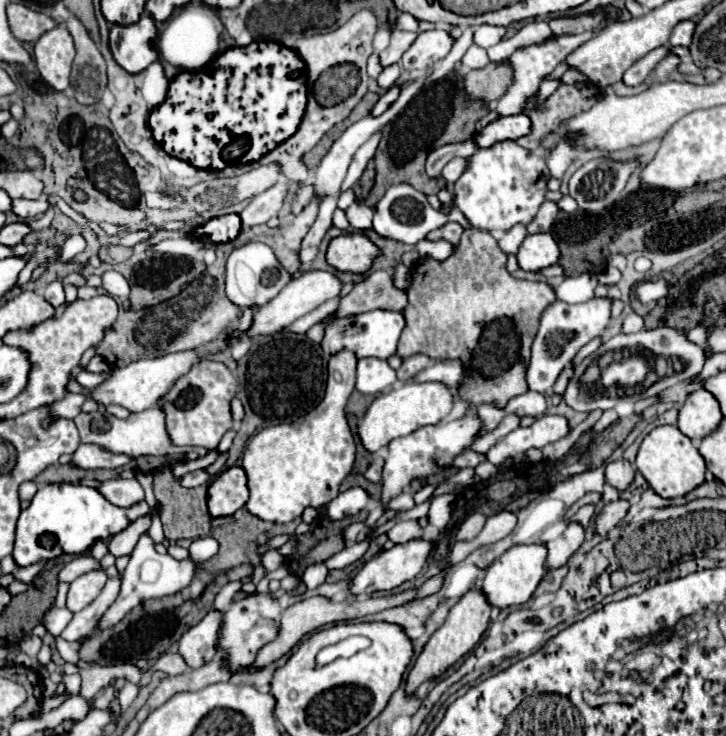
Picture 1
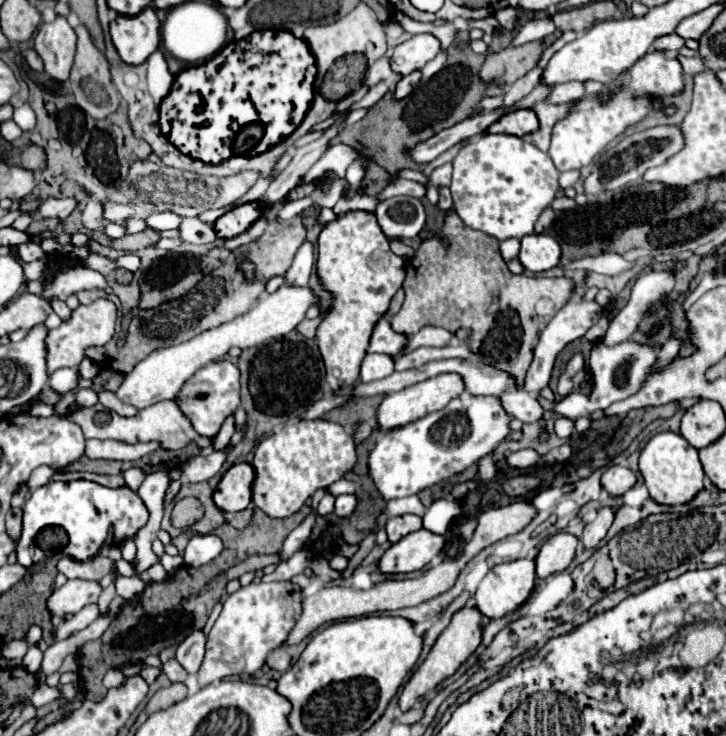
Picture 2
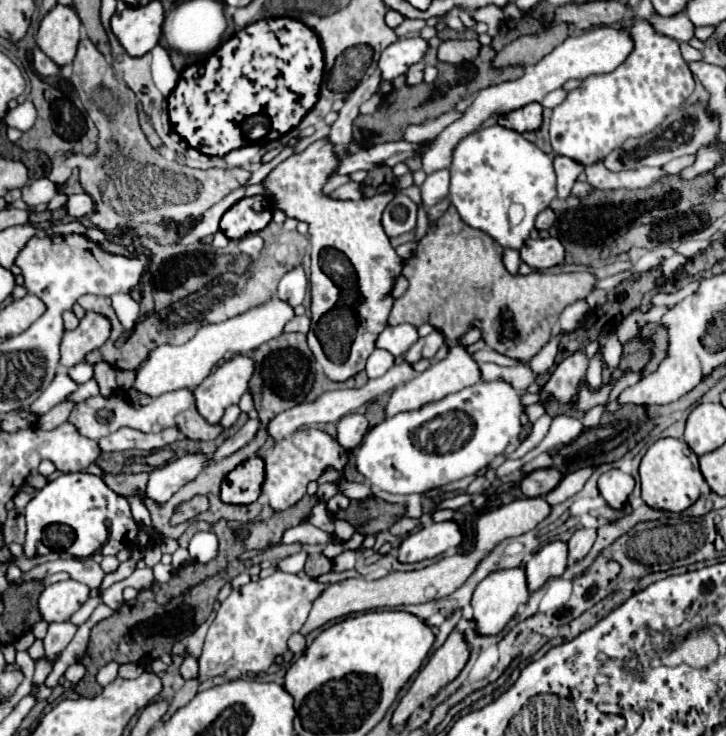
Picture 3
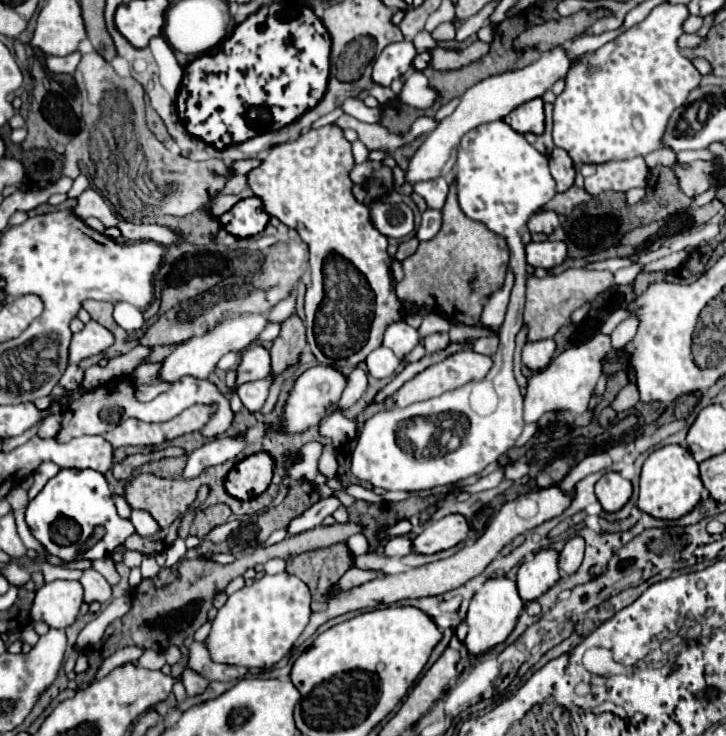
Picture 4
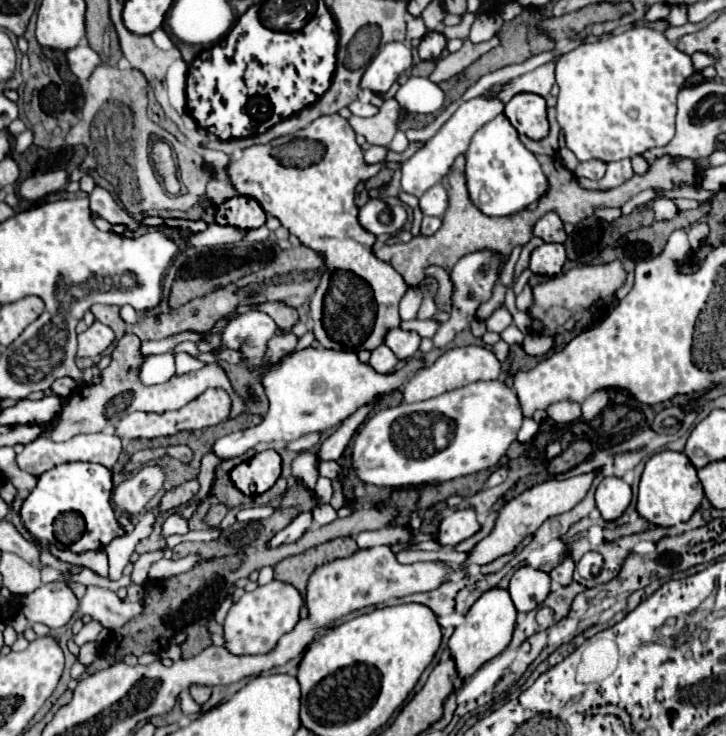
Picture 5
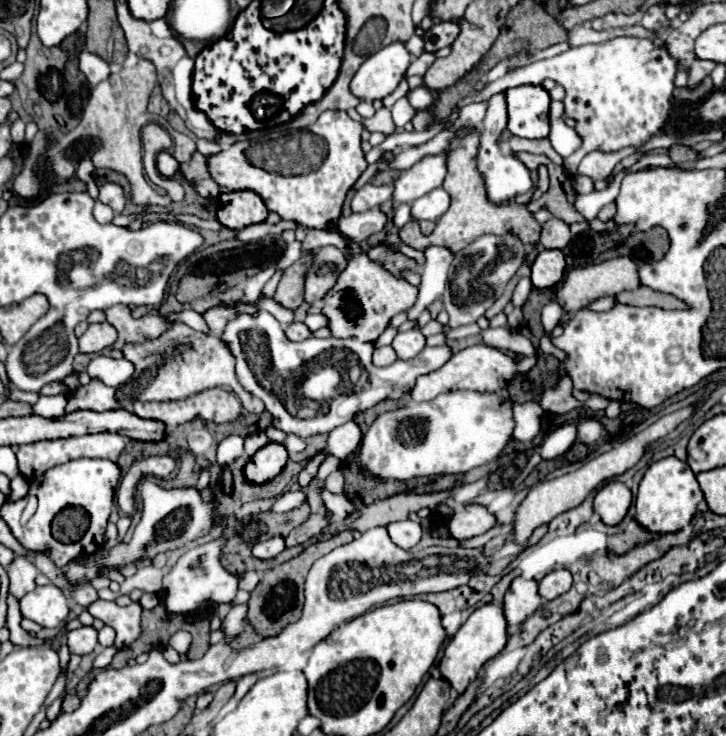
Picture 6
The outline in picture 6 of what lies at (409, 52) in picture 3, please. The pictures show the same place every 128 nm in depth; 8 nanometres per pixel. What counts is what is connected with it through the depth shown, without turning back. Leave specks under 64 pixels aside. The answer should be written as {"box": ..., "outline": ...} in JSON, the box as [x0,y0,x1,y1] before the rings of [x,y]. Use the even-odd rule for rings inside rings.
{"box":[350,42,410,100],"outline":[[[402,42],[384,46],[368,56],[350,82],[350,92],[360,100],[382,100],[396,90],[410,66],[410,54]]]}

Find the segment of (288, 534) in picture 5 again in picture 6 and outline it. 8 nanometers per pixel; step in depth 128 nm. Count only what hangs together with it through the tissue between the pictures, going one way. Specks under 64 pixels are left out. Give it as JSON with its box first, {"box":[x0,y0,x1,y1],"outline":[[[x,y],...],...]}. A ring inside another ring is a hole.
{"box":[252,536,284,560],"outline":[[[276,536],[276,538],[270,538],[266,542],[256,544],[252,548],[252,556],[258,560],[270,560],[270,558],[278,556],[282,550],[284,550],[284,540],[280,536]]]}

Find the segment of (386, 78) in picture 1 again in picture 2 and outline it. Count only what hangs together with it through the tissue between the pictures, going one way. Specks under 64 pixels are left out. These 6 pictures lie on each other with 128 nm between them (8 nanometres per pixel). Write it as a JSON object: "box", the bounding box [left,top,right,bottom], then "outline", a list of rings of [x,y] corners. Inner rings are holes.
{"box":[360,82,388,108],"outline":[[[380,82],[380,84],[376,84],[364,98],[362,98],[362,102],[360,102],[360,106],[364,106],[364,108],[370,108],[370,106],[374,106],[384,94],[388,92],[388,86],[384,84],[384,82]]]}

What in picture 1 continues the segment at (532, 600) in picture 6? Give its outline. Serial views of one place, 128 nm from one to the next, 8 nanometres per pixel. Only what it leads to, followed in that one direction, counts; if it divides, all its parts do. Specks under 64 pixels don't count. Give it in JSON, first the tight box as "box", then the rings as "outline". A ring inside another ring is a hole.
{"box":[546,522,584,570],"outline":[[[570,522],[568,528],[562,532],[562,536],[558,536],[556,540],[548,542],[548,558],[546,558],[546,568],[554,570],[560,568],[568,562],[568,558],[582,546],[584,542],[584,528],[576,522]]]}

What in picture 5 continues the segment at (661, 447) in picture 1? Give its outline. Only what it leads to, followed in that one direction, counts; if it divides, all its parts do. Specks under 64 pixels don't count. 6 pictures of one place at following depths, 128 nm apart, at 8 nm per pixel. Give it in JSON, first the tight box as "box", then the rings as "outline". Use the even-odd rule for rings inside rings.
{"box":[638,450,704,526],"outline":[[[664,450],[654,454],[642,472],[640,490],[638,490],[638,514],[646,518],[654,526],[674,526],[678,522],[686,522],[704,498],[702,484],[696,476],[696,468],[688,460],[686,454]]]}

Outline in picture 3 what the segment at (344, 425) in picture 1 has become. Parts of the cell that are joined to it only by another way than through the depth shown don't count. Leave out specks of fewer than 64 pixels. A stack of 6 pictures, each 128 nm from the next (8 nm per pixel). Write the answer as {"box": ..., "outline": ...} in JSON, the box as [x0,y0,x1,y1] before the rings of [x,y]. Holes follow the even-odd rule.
{"box":[262,138,402,510],"outline":[[[320,138],[312,142],[306,150],[292,154],[284,162],[280,162],[264,180],[264,196],[272,200],[272,208],[282,210],[288,218],[300,220],[308,224],[308,236],[312,244],[312,264],[310,264],[310,290],[312,290],[312,326],[308,332],[308,346],[316,356],[318,366],[322,366],[324,374],[330,380],[346,380],[360,370],[364,370],[366,358],[374,352],[376,338],[388,324],[388,314],[392,308],[394,298],[390,292],[394,288],[394,280],[402,272],[402,258],[390,246],[390,238],[386,236],[380,216],[386,204],[394,197],[386,197],[386,193],[377,194],[364,200],[334,200],[332,196],[324,194],[324,184],[336,174],[338,170],[338,156],[334,154],[334,144],[328,138]],[[348,322],[358,322],[356,334],[352,340],[340,340],[340,330]],[[308,428],[302,432],[294,432],[292,436],[276,442],[266,454],[264,462],[266,462],[266,482],[262,486],[262,494],[268,498],[268,504],[274,510],[286,510],[306,494],[306,484],[310,480],[318,480],[326,466],[344,470],[346,450],[340,448],[336,438],[328,436],[326,432],[318,428]]]}

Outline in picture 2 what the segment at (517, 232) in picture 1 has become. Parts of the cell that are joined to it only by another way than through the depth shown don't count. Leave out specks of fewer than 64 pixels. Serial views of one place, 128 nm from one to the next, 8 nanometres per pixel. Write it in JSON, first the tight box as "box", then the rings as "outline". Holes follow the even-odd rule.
{"box":[500,238,520,262],"outline":[[[514,238],[500,242],[500,254],[502,254],[502,258],[506,262],[510,262],[512,258],[516,258],[518,256],[518,250],[520,250],[520,242],[514,240]]]}

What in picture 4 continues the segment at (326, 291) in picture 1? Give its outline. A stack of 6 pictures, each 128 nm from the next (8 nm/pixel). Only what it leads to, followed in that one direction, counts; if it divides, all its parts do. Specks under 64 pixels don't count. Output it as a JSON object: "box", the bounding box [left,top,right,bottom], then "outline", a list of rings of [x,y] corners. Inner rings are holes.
{"box":[160,314,268,382],"outline":[[[244,314],[244,316],[232,316],[224,322],[220,322],[214,330],[210,330],[208,334],[200,336],[200,338],[192,338],[184,344],[180,344],[166,360],[160,372],[160,378],[166,382],[176,382],[182,376],[196,376],[196,378],[208,378],[210,372],[216,368],[216,362],[228,354],[228,352],[242,352],[246,350],[256,336],[264,330],[264,326],[268,324],[268,320],[262,314]]]}

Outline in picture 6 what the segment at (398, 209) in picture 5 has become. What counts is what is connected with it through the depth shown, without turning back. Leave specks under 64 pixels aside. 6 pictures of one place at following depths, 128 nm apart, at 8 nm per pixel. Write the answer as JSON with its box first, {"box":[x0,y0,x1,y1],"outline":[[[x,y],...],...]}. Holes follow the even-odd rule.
{"box":[336,208,388,242],"outline":[[[372,208],[364,214],[350,214],[350,216],[342,216],[340,220],[336,220],[336,232],[346,236],[348,240],[362,242],[370,234],[382,232],[386,228],[386,222],[388,218],[380,212],[380,208]]]}

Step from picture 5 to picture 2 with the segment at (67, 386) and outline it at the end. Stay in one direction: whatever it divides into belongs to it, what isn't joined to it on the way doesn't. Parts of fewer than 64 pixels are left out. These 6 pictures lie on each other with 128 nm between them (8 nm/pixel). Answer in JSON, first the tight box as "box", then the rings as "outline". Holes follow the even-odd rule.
{"box":[78,358,100,380],"outline":[[[84,358],[84,360],[80,362],[80,366],[78,366],[80,378],[86,378],[86,380],[92,380],[98,372],[100,372],[100,366],[98,366],[96,362],[92,362],[90,358]]]}

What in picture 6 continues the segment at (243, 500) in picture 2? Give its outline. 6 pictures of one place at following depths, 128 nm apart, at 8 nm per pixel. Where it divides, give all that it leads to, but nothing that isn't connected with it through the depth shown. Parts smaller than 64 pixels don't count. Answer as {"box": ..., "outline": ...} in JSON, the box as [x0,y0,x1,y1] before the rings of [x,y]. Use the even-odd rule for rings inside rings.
{"box":[244,442,288,484],"outline":[[[268,442],[250,458],[250,462],[244,468],[244,474],[254,484],[266,484],[282,472],[286,462],[288,462],[286,446],[278,442]]]}

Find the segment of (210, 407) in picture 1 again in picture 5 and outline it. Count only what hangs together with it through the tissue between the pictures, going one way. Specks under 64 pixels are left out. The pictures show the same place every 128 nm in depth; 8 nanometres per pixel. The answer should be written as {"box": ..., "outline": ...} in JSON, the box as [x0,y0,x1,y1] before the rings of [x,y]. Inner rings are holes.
{"box":[266,332,298,362],"outline":[[[280,332],[280,334],[276,334],[276,336],[268,342],[268,354],[266,354],[266,358],[268,358],[270,362],[276,362],[276,360],[282,358],[284,354],[292,352],[292,350],[296,348],[296,344],[298,344],[298,336],[296,336],[294,332]]]}

